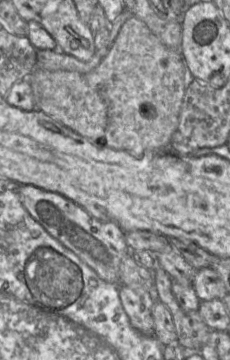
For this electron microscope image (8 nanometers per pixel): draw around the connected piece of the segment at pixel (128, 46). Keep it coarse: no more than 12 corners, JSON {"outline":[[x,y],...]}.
{"outline":[[143,21],[81,74],[36,67],[36,109],[97,146],[169,149],[189,73]]}

